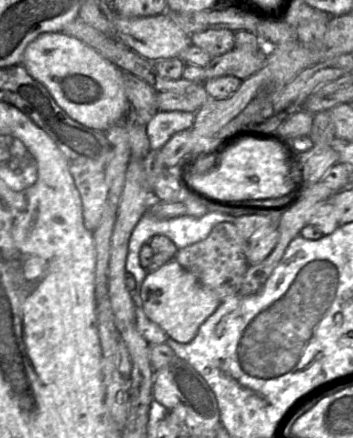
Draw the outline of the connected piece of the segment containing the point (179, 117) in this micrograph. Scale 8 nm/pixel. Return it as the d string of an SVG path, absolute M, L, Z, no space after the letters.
M158 111L146 124L150 151L160 150L178 132L189 130L194 123L195 113L184 111Z

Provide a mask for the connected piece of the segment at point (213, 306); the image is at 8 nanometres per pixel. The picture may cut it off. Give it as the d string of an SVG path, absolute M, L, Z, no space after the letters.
M172 260L159 269L149 272L140 288L143 311L173 340L181 343L192 341L202 323L211 316L221 303L217 293L205 287L197 277Z

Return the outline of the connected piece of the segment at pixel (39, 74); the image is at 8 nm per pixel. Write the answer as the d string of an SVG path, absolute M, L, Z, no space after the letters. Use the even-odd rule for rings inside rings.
M64 32L43 33L26 47L20 65L46 87L70 118L88 128L105 133L129 113L123 71L76 37Z

